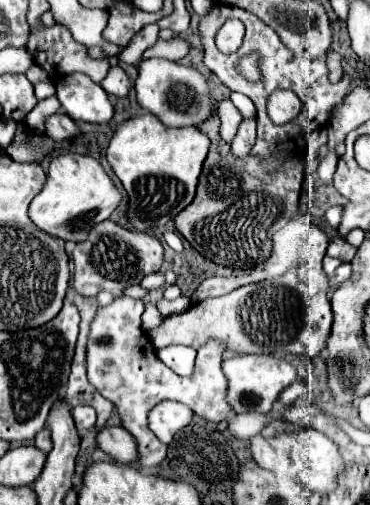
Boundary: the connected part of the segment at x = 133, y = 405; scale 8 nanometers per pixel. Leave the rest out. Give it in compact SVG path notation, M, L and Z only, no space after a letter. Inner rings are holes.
M120 297L112 305L100 307L90 329L86 367L88 381L98 389L98 393L102 393L116 405L122 425L136 437L140 453L138 463L144 467L158 467L166 459L168 447L160 443L148 427L148 411L154 405L164 400L185 402L196 415L208 421L222 421L232 413L232 409L228 409L228 403L224 403L226 377L220 369L226 347L218 339L210 339L198 351L194 373L190 377L180 377L156 357L154 345L140 329L142 313L144 303L130 297Z

